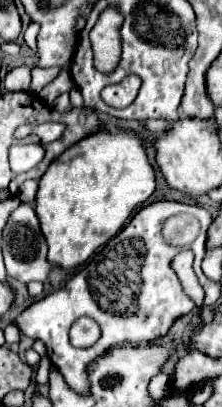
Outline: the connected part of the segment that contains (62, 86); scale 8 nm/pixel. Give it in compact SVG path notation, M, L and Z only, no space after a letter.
M61 70L59 75L55 80L53 80L49 85L47 85L39 94L38 97L41 101L48 101L49 95L49 105L51 105L54 100L62 93L69 92L74 87L74 83L71 79L69 71Z

